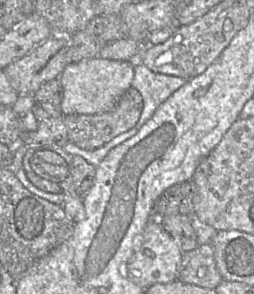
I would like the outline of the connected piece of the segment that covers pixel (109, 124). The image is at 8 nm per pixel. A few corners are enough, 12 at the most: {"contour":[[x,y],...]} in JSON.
{"contour":[[131,85],[117,106],[64,115],[68,141],[97,149],[133,128],[142,95]]}

